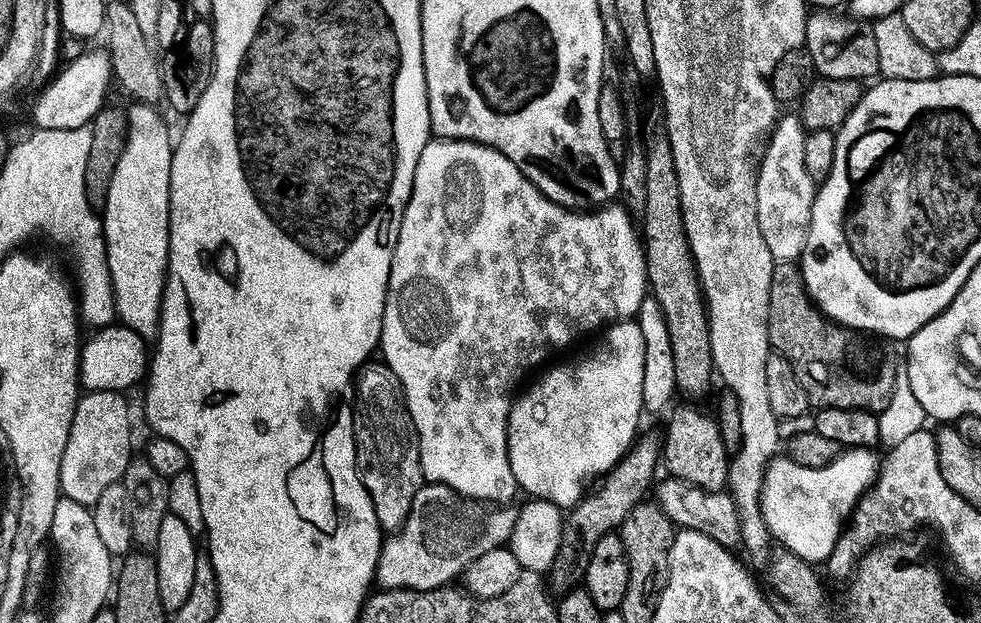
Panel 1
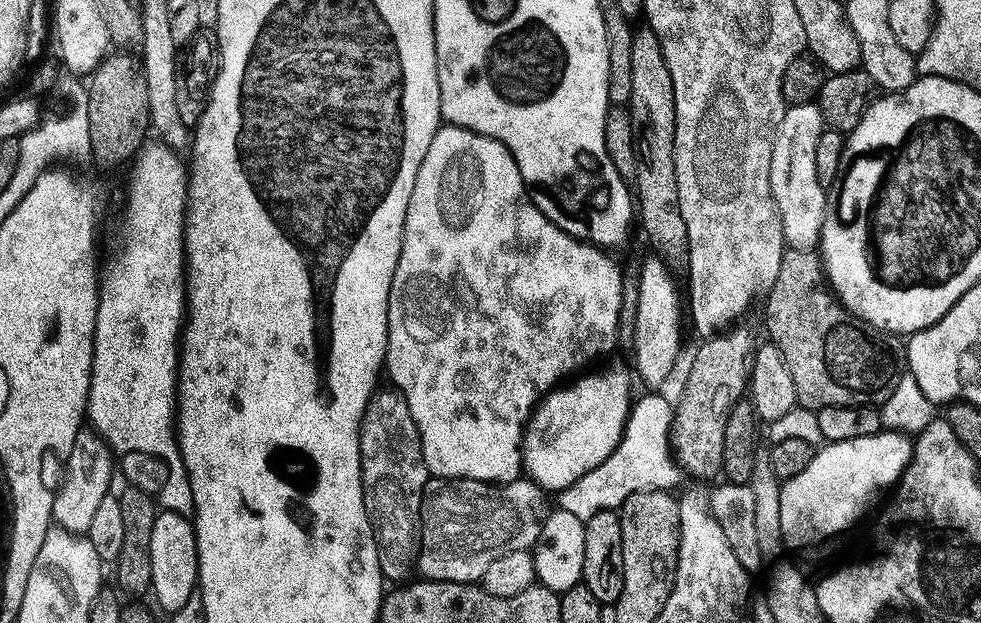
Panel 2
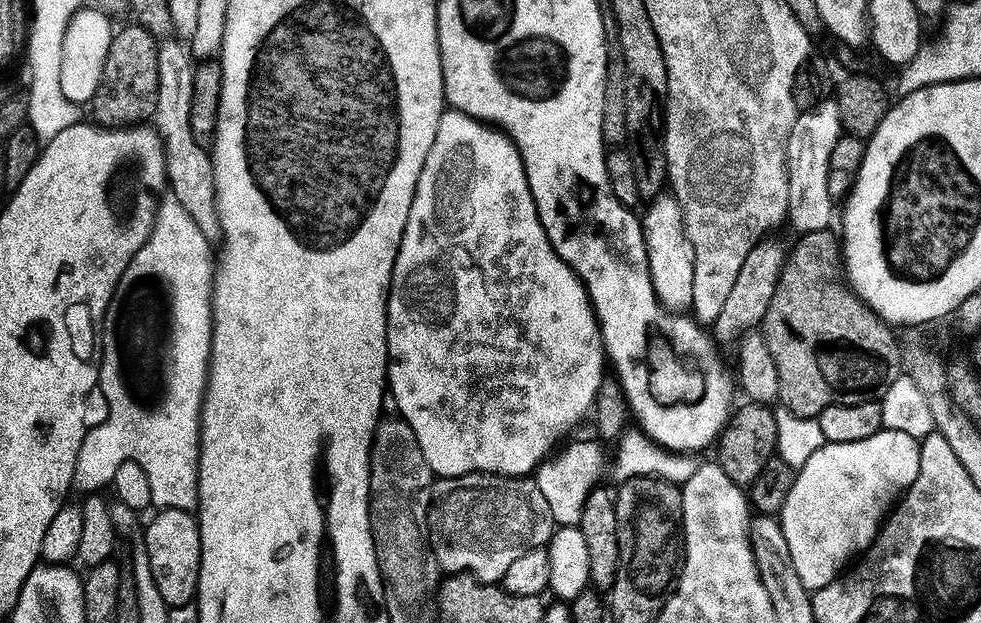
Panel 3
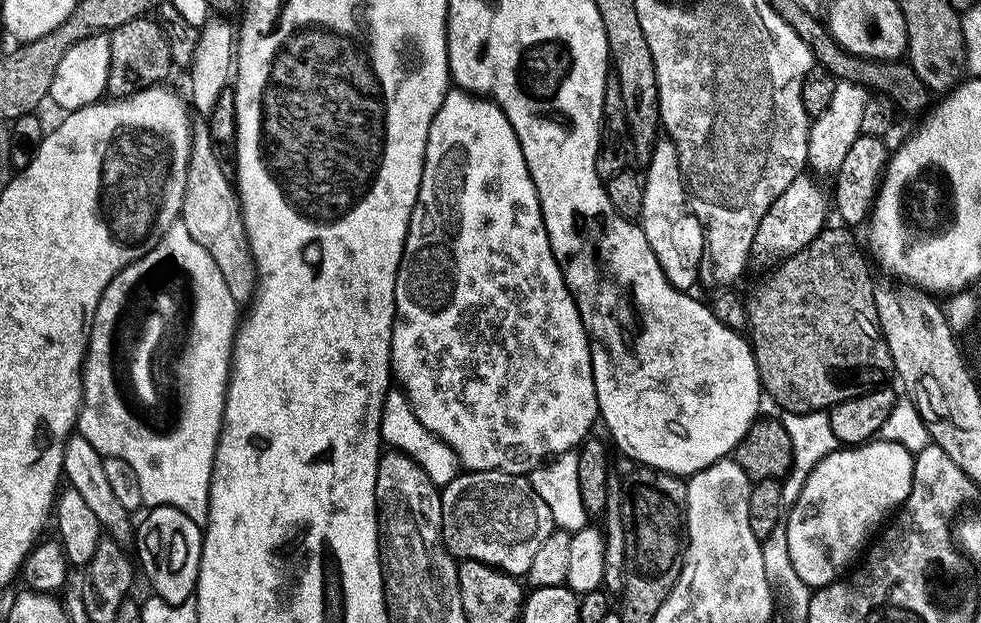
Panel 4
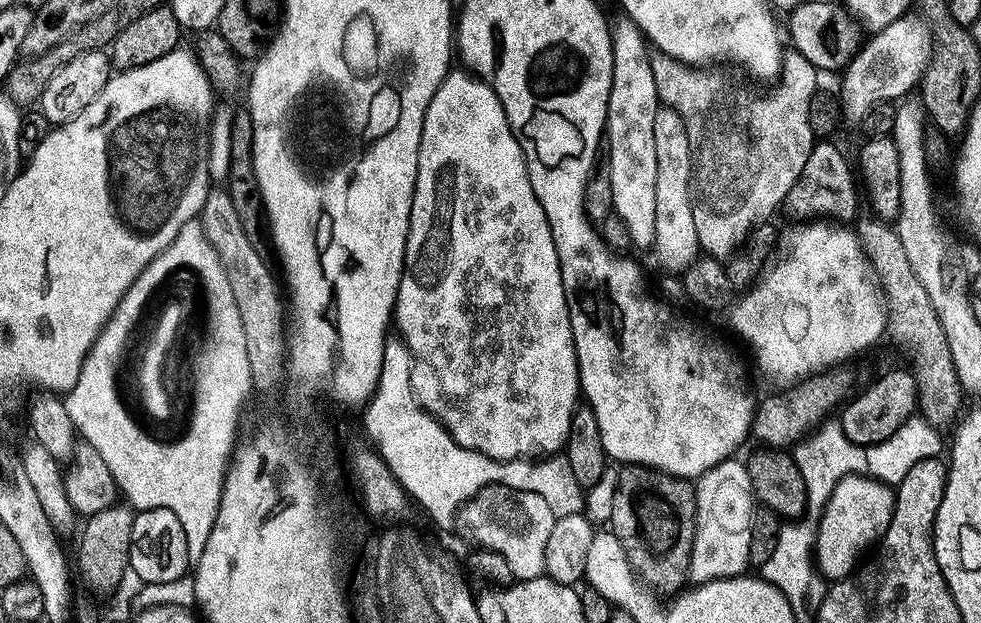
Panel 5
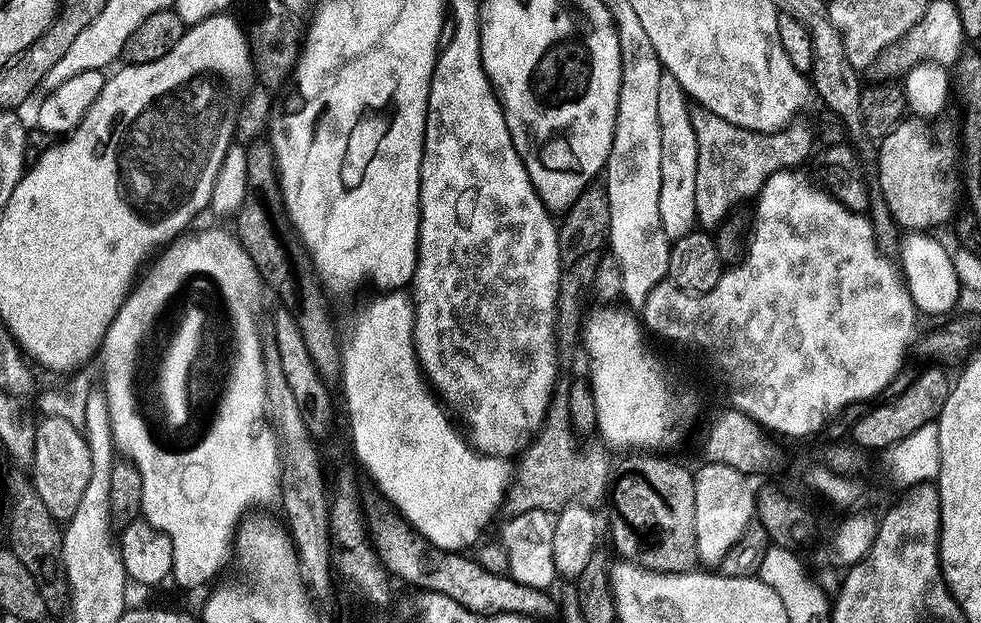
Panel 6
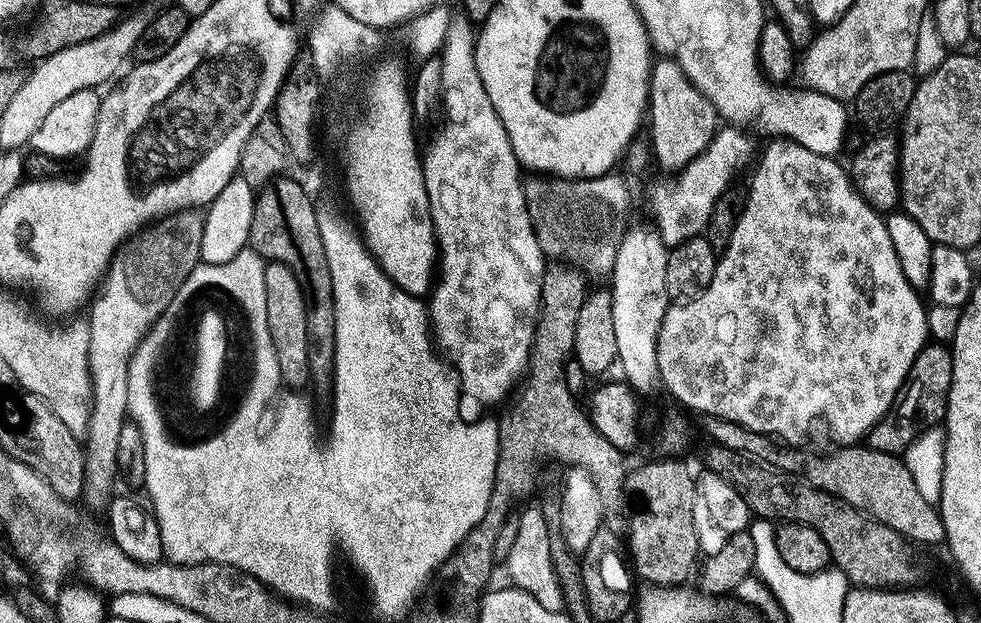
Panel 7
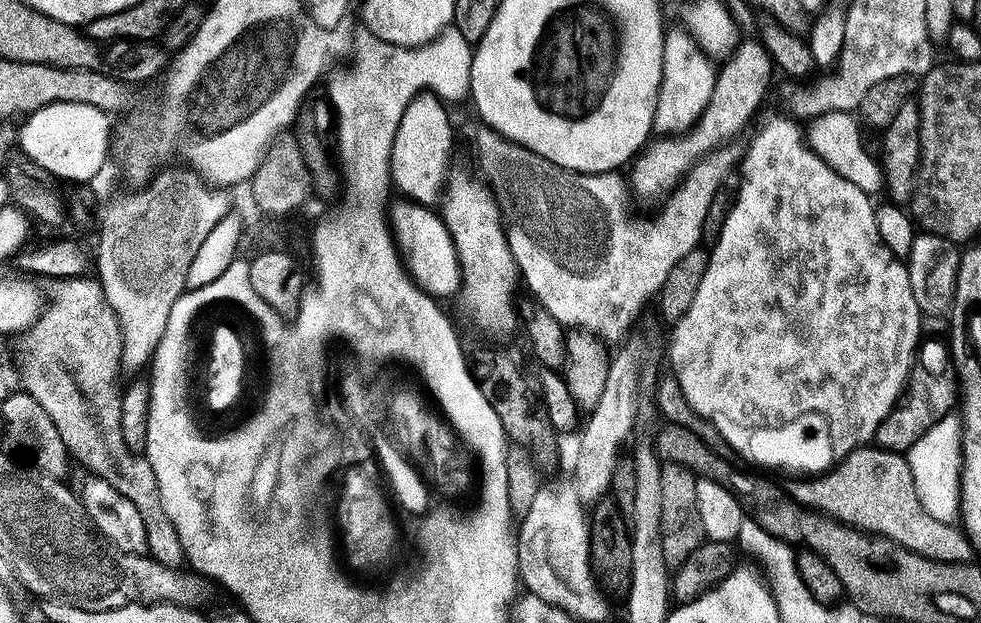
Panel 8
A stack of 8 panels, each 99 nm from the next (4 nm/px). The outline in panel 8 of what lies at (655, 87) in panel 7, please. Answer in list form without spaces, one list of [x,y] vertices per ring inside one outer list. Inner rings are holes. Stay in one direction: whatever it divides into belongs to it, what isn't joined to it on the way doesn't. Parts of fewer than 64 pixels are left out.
[[[669,27],[665,31],[662,46],[662,82],[654,106],[652,123],[652,131],[657,137],[682,136],[691,130],[706,110],[710,94],[714,94],[717,71],[713,57],[701,50],[700,43],[689,34],[687,28]]]

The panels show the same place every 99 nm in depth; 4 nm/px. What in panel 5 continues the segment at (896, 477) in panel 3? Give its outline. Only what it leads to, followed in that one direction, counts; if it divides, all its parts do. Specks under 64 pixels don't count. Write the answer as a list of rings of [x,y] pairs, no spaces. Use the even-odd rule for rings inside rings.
[[[868,474],[842,477],[825,502],[821,515],[820,531],[814,551],[816,566],[828,582],[835,582],[855,572],[860,551],[875,541],[888,527],[888,520],[895,509],[893,489]]]

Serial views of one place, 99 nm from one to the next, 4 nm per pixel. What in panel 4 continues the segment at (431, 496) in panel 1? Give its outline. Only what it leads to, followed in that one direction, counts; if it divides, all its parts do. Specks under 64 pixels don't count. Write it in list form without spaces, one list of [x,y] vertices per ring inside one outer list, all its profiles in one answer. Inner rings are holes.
[[[464,470],[443,485],[441,492],[444,493],[438,496],[442,506],[440,533],[457,561],[477,560],[520,578],[530,570],[534,554],[554,531],[550,507],[538,496],[527,475]]]

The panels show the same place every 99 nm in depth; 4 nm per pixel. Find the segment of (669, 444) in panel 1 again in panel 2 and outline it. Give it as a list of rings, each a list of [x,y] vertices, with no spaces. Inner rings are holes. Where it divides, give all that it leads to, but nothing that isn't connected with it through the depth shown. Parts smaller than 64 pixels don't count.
[[[732,326],[703,341],[696,352],[680,401],[676,400],[671,428],[671,453],[681,469],[690,477],[708,480],[720,476],[724,470],[722,446],[724,445],[724,423],[728,409],[745,395],[748,377],[752,375],[752,357],[756,341],[748,328]]]

